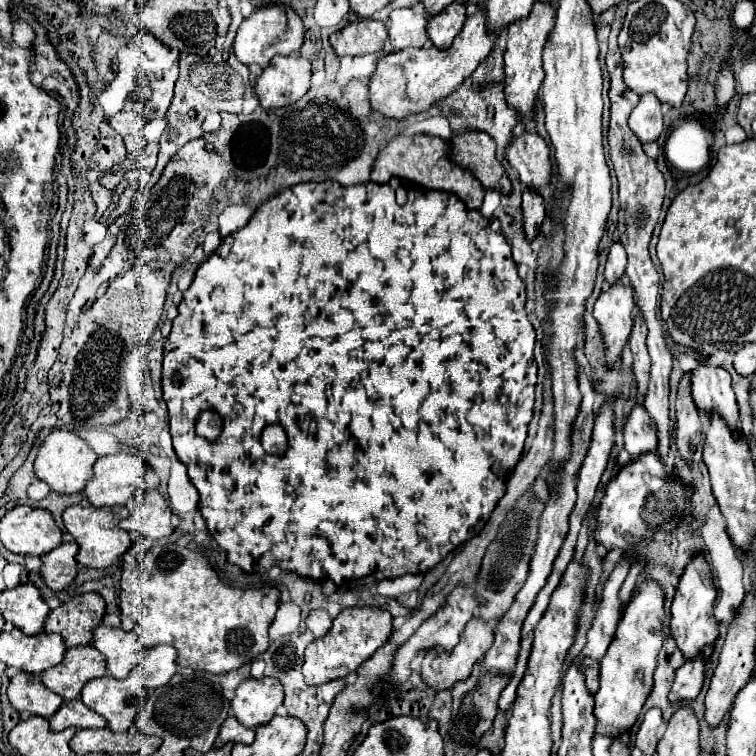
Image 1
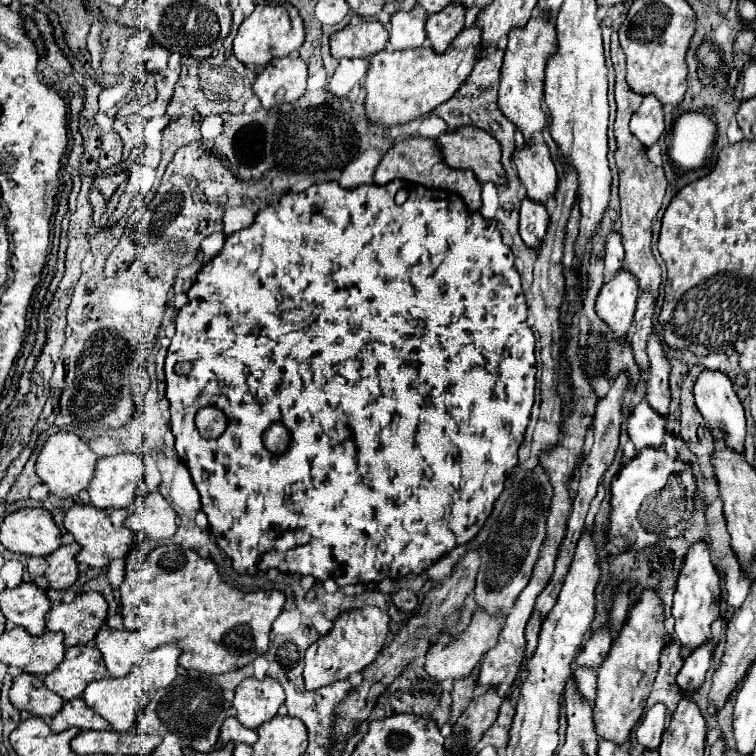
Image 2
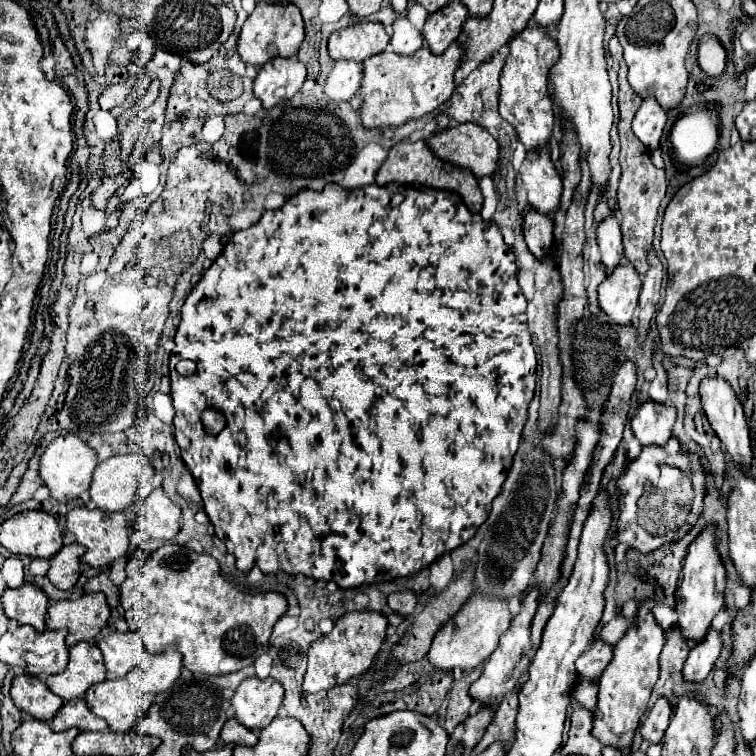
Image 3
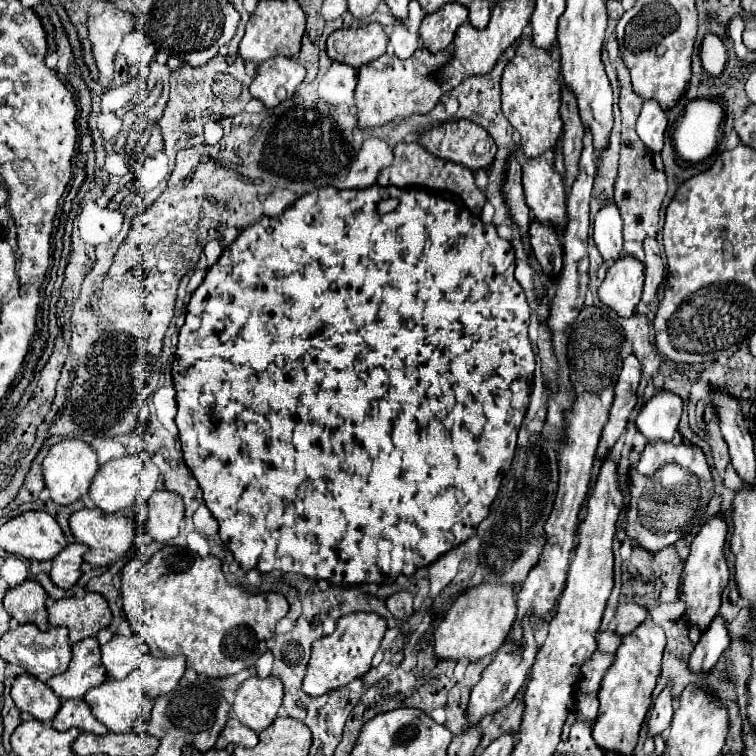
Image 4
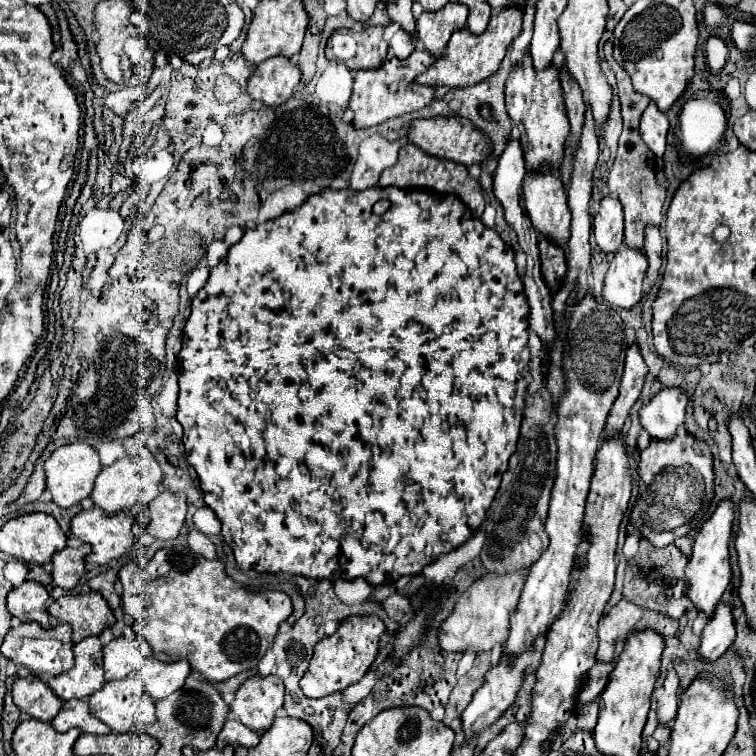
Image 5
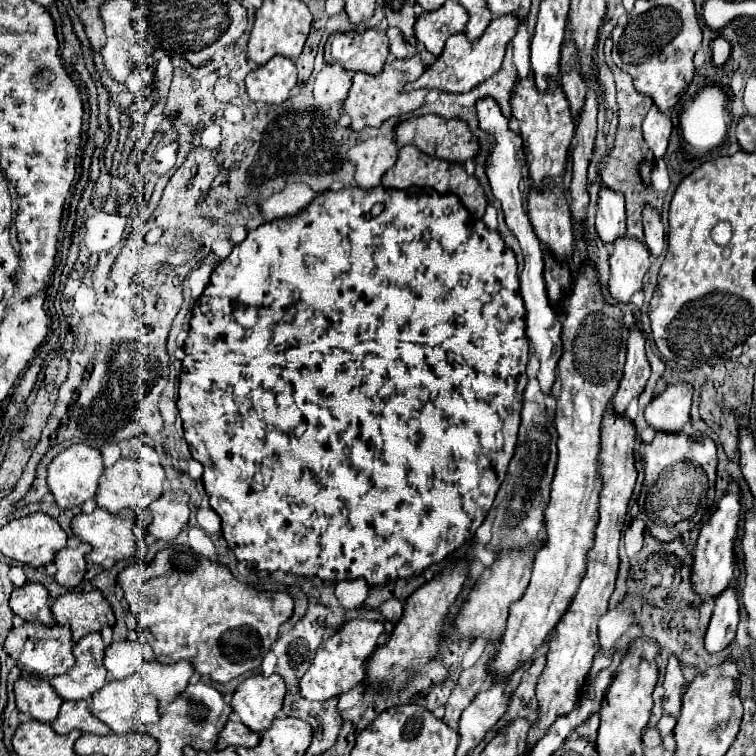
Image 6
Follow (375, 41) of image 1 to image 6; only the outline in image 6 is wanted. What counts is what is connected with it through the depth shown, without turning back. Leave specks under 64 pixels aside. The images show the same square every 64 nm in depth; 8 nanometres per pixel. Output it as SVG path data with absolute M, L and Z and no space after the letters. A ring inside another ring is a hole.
M378 30L338 32L332 34L324 48L324 58L330 64L340 64L352 72L378 74L388 56L388 38Z

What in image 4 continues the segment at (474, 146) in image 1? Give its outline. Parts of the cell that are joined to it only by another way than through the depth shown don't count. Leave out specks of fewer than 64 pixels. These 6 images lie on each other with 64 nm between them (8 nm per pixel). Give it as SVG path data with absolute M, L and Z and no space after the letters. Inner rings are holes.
M456 120L456 122L444 122L438 128L432 128L430 132L420 134L418 140L430 154L450 160L456 164L462 164L470 168L472 172L480 168L488 168L496 156L496 144L484 132L484 128L472 124L470 120ZM478 140L488 140L490 150L486 154L476 154L474 144Z

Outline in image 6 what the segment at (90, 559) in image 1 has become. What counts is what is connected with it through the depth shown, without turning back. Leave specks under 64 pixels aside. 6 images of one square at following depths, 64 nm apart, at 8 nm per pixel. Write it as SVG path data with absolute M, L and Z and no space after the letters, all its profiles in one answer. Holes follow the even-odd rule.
M96 508L92 514L78 514L72 518L72 532L82 540L92 546L92 552L86 556L88 562L102 564L104 560L124 560L130 558L136 552L136 540L132 534L134 520L122 518L120 514L110 514L102 508Z

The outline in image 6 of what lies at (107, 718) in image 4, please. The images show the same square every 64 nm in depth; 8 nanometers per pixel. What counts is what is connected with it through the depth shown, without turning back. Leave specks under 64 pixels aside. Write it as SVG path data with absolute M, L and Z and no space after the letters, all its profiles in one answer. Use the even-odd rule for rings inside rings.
M132 678L126 680L114 680L114 682L106 682L104 688L100 688L98 692L94 692L94 696L90 698L90 710L92 714L102 720L114 734L128 734L128 732L146 732L144 729L138 731L138 724L150 724L160 720L158 714L158 700L156 696L152 696L150 692L144 692L140 684L136 684ZM92 702L94 702L94 710L92 710Z

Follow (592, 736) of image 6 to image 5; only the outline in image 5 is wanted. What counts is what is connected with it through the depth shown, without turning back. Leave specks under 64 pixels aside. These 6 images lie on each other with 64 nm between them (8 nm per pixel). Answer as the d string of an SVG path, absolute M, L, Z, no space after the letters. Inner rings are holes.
M598 700L582 704L576 720L578 720L578 728L584 728L584 730L592 732L592 728L596 726L596 720L598 720Z

